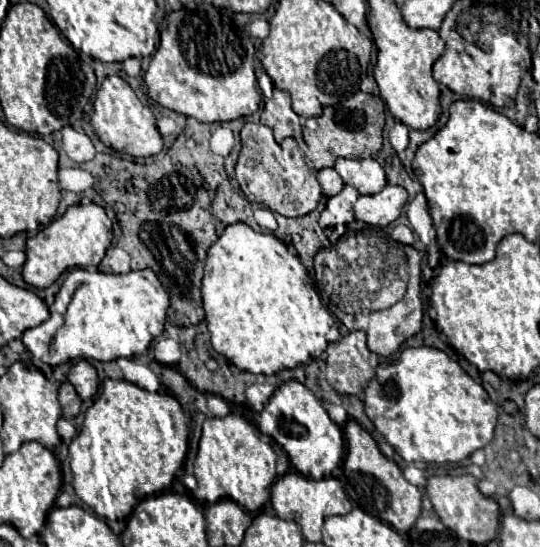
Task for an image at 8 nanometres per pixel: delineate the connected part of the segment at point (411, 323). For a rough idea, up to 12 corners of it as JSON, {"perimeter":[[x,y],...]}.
{"perimeter":[[403,245],[407,293],[367,315],[333,314],[349,331],[365,331],[369,351],[391,357],[421,331],[421,260]]}

